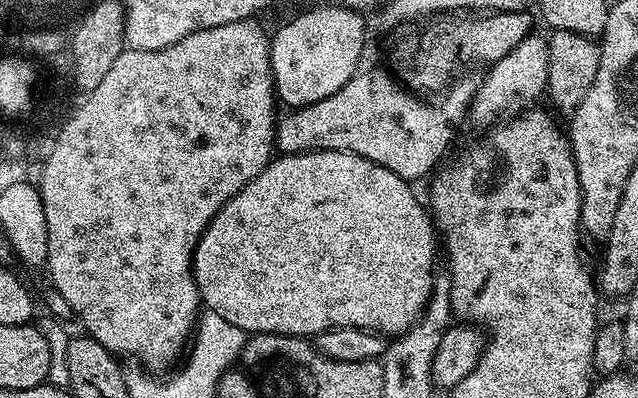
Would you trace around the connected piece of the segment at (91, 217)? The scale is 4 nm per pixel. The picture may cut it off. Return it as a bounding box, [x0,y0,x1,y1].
[39,18,277,373]

